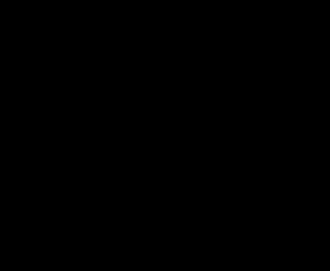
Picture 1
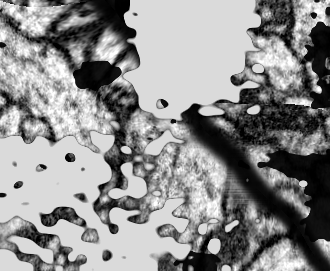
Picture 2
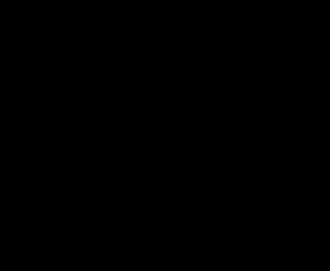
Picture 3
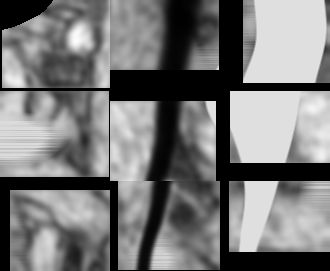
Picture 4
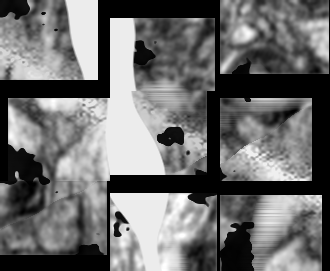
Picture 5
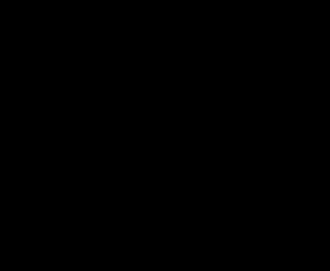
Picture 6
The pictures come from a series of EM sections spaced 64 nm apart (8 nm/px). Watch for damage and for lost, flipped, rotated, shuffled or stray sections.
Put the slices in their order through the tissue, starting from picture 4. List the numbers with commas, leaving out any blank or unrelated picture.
4, 2, 5

